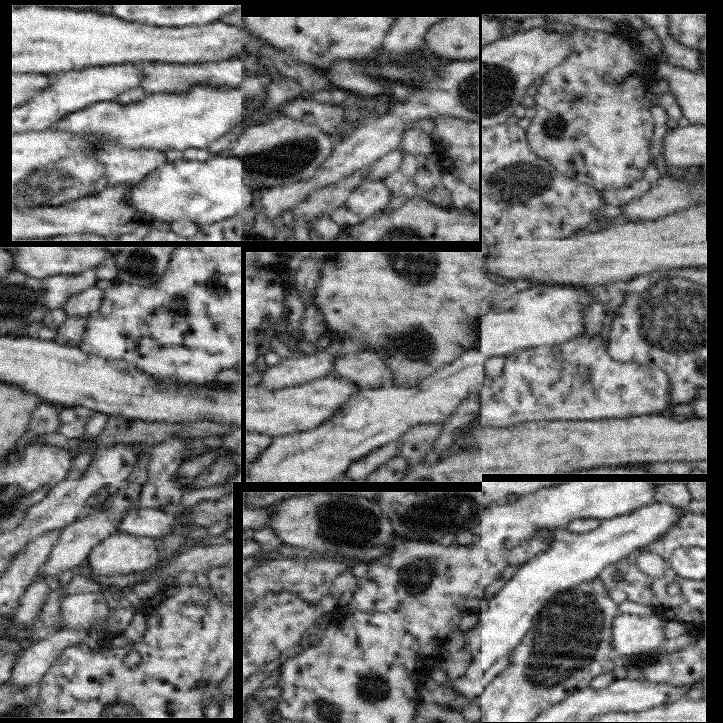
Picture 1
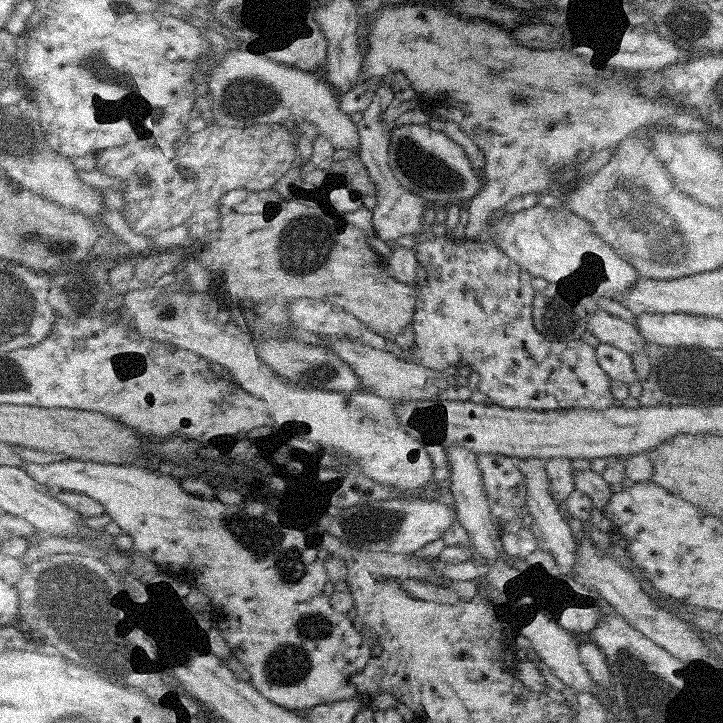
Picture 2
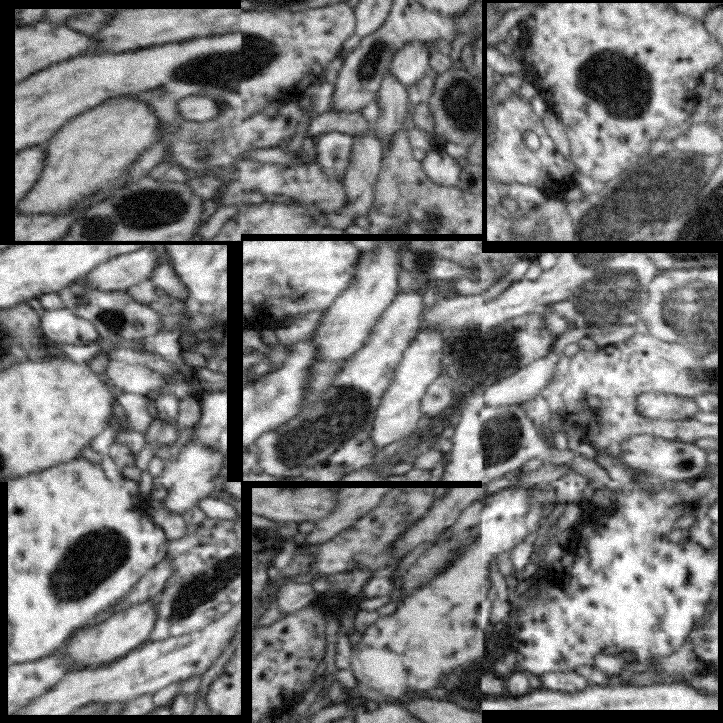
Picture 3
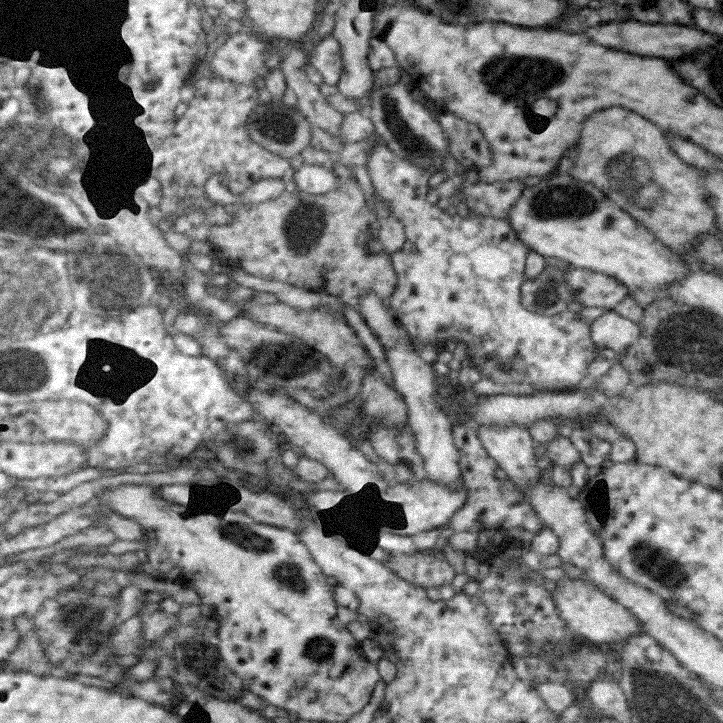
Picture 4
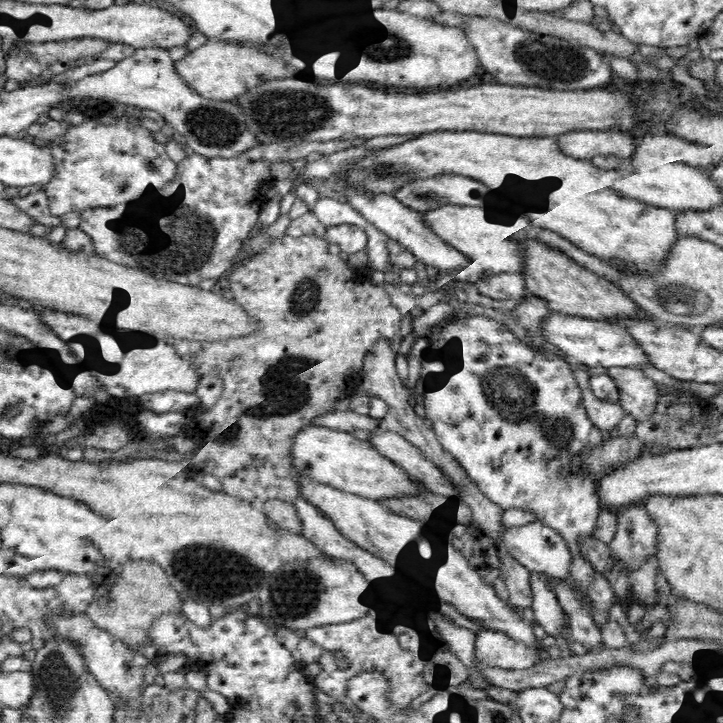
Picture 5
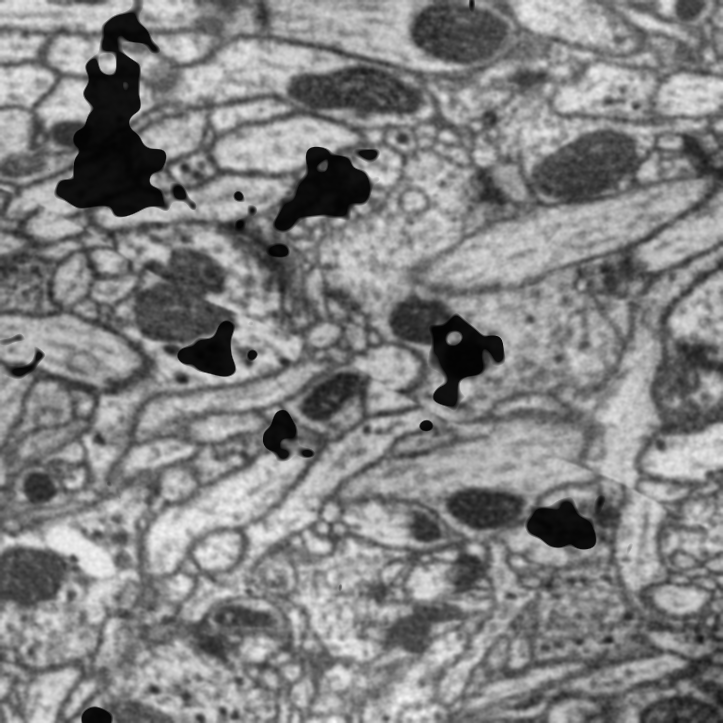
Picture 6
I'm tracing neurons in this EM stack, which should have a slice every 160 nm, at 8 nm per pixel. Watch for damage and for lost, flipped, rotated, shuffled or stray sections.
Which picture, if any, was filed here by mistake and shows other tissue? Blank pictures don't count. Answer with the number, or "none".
none

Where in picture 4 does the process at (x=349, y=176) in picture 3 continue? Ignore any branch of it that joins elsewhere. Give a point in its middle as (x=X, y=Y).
(x=391, y=236)

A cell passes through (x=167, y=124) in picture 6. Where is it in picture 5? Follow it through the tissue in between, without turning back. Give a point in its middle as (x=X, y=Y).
(x=572, y=290)

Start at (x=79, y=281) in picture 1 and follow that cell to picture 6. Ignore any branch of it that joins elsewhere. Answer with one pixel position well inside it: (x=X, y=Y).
(x=71, y=284)

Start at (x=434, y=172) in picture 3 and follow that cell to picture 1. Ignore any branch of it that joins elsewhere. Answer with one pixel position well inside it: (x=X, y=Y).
(x=369, y=199)

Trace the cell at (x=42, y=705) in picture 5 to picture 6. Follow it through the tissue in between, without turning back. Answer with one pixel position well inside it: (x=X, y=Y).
(x=622, y=416)

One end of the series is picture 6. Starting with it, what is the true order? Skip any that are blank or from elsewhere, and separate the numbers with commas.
6, 5, 1, 2, 4, 3

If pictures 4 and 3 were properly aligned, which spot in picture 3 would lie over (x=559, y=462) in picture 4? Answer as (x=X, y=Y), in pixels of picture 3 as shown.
(x=151, y=468)

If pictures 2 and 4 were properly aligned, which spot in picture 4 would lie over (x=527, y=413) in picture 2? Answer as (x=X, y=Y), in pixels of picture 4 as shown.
(x=512, y=395)

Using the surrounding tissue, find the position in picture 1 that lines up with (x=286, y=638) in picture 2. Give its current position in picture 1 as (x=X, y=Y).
(x=376, y=662)

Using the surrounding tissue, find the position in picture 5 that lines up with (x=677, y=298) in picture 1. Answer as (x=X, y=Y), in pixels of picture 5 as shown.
(x=8, y=329)

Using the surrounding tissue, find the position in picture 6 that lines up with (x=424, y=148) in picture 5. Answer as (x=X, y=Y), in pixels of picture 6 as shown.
(x=308, y=61)

